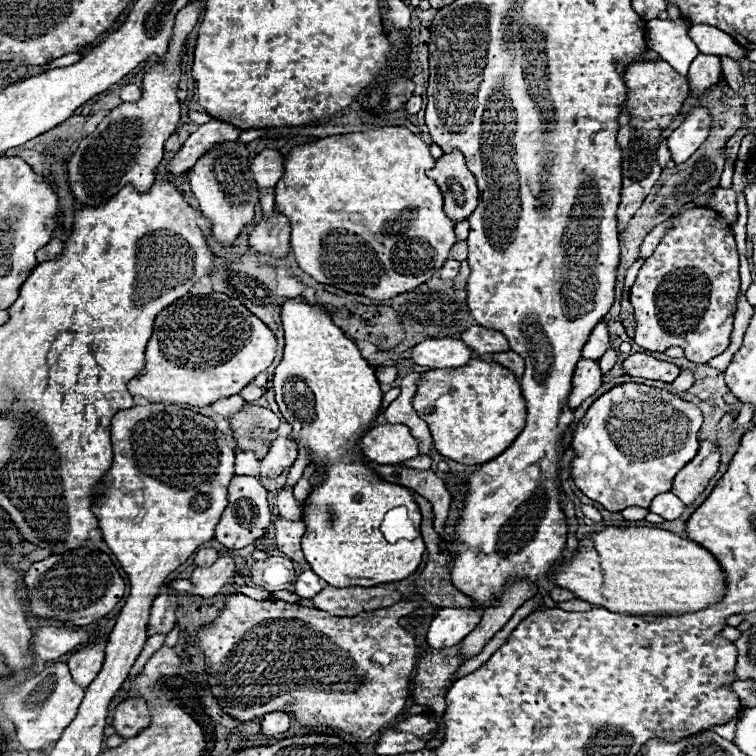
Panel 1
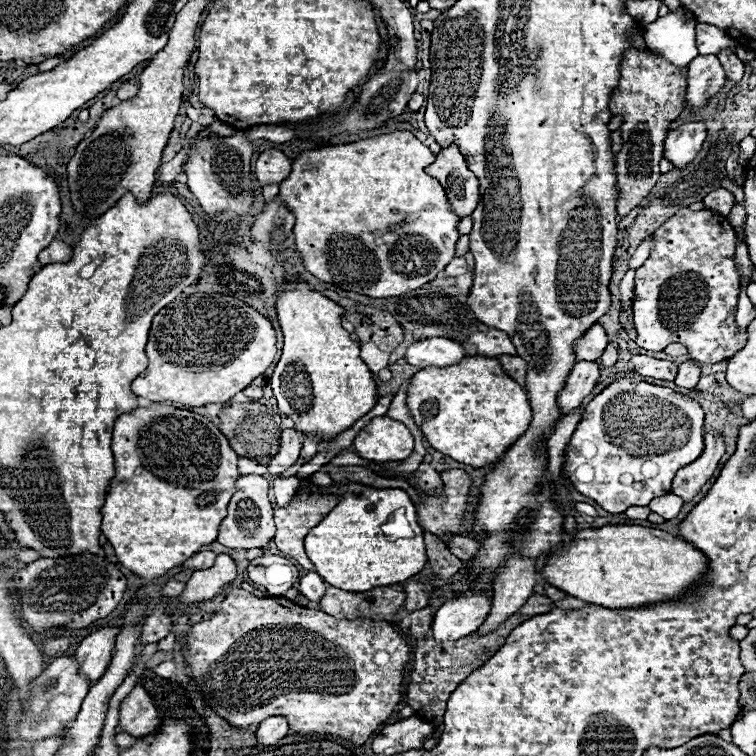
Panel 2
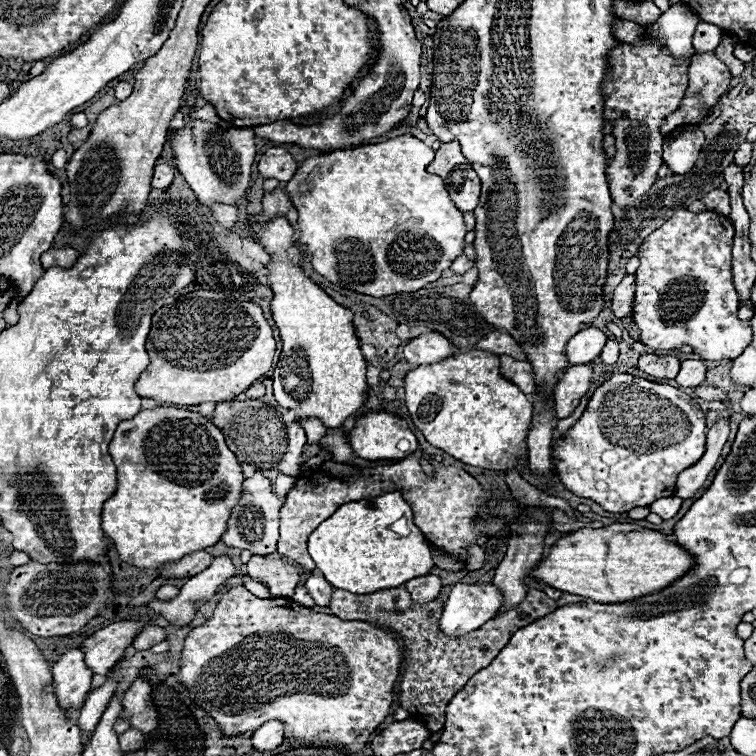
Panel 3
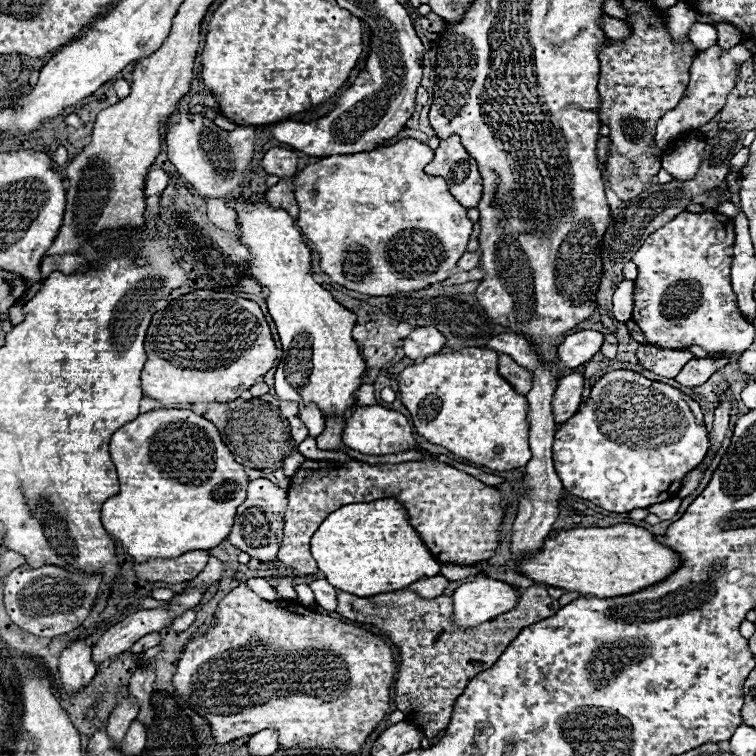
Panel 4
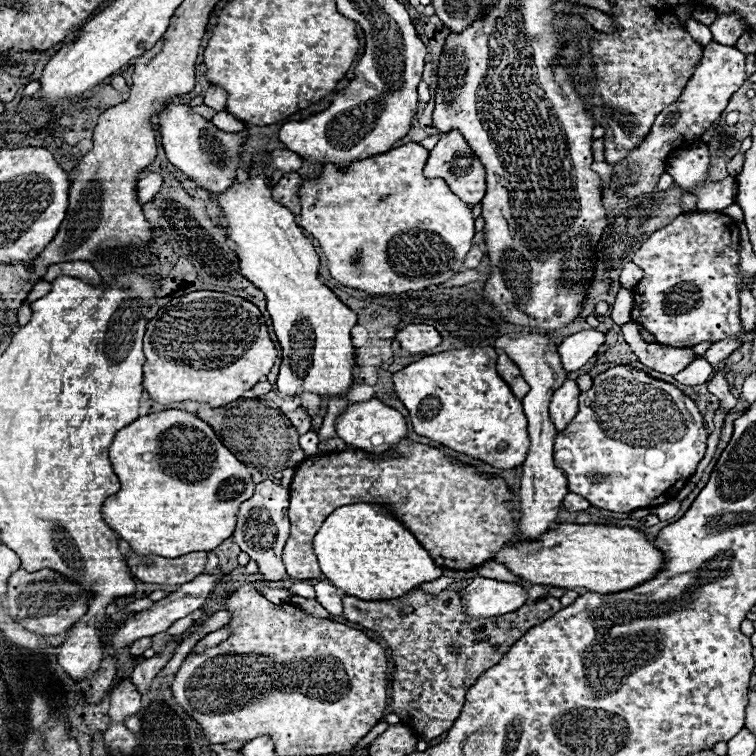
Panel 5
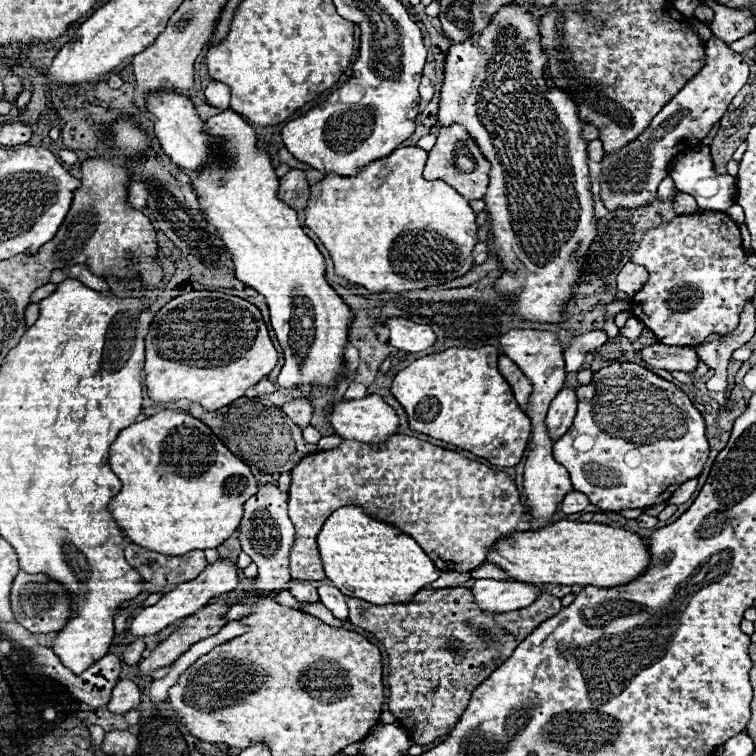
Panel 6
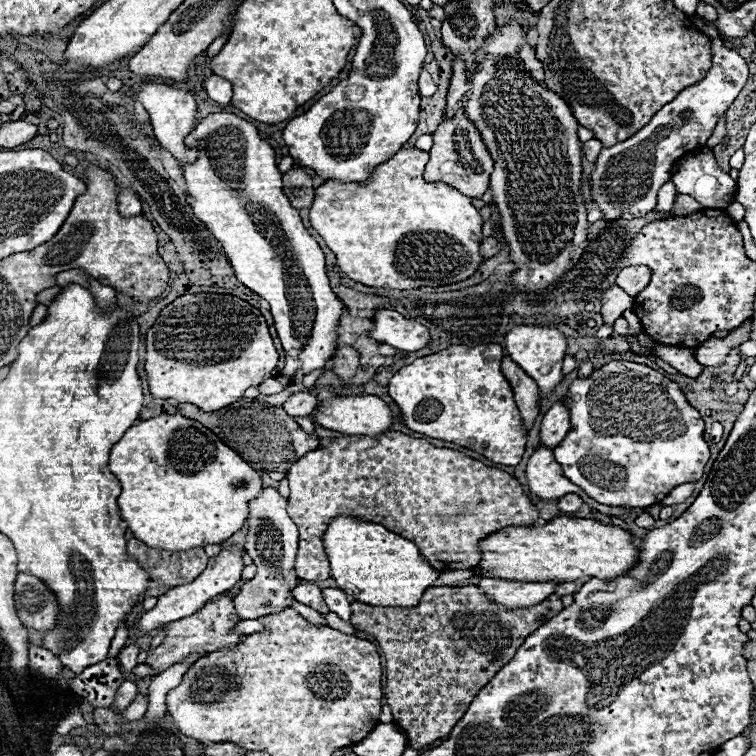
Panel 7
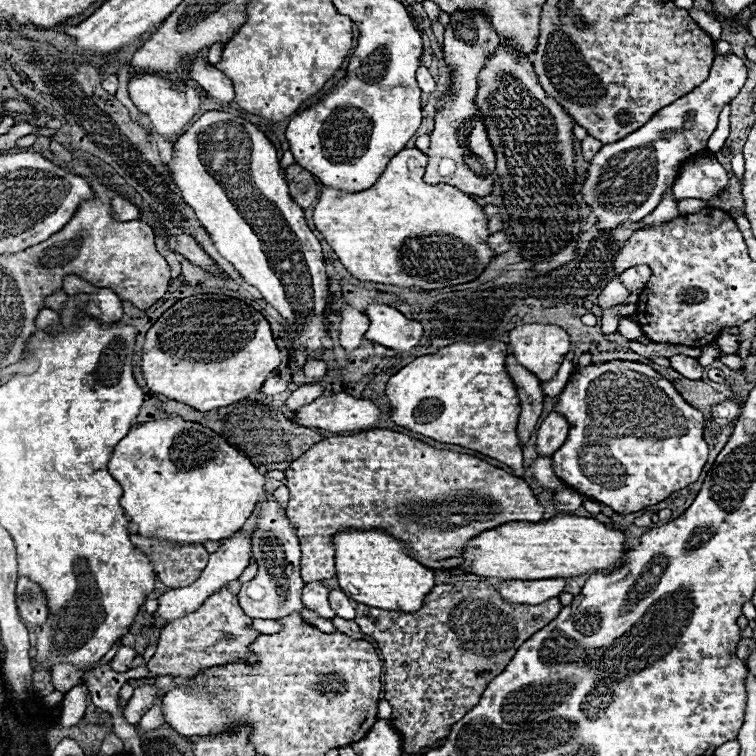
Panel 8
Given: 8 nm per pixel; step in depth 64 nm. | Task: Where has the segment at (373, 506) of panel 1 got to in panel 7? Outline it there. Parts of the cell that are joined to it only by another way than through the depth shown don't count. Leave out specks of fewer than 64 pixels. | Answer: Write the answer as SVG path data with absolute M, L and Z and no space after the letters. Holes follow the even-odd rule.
M230 112L208 114L198 124L198 128L194 128L190 140L186 142L194 144L196 140L202 140L202 144L198 146L202 148L202 152L198 152L198 164L182 166L186 190L190 196L196 198L196 202L192 204L194 214L206 224L206 228L224 248L236 272L236 278L270 304L274 326L286 352L286 366L280 376L290 382L298 374L306 376L314 370L326 370L338 346L338 322L344 304L336 298L328 284L324 252L304 228L298 210L282 194L282 174L276 168L276 154L272 146L260 138L258 130L250 122ZM350 514L336 516L322 536L326 558L330 562L330 576L336 580L338 588L364 604L372 606L400 606L410 608L418 604L418 596L438 578L434 570L418 552L412 540L406 540L382 524L358 520ZM350 582L351 589L346 585Z

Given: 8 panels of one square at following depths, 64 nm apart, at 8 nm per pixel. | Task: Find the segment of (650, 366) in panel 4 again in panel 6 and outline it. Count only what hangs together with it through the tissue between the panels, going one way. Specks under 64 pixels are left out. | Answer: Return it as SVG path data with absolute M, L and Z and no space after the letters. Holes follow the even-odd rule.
M630 312L628 320L625 326L620 330L620 333L628 338L630 342L634 342L634 340L640 336L644 328L644 324L642 324L642 322L640 322L640 320ZM652 344L646 348L640 348L640 356L646 364L654 368L662 368L666 372L692 372L698 366L696 348L692 346Z

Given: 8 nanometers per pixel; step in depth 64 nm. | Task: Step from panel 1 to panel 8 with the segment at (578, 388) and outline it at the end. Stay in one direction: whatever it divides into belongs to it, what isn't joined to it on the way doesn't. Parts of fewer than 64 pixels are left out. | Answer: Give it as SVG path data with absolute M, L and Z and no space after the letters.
M552 410L538 428L538 442L536 442L538 452L546 452L546 456L552 456L564 444L568 428L570 428L568 420L560 412Z

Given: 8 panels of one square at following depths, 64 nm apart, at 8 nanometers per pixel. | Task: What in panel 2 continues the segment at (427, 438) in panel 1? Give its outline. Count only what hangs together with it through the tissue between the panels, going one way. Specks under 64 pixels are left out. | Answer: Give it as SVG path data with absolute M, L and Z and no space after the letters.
M410 378L404 380L404 384L400 386L400 390L396 392L396 396L394 396L394 400L392 400L392 404L390 404L386 416L390 416L392 420L400 420L402 424L408 426L408 430L414 434L414 440L416 440L416 448L414 448L414 450L420 452L420 462L422 462L422 456L426 454L426 448L422 446L422 430L420 430L420 426L414 422L414 418L412 418L412 414L408 412L408 406L406 406L408 386L410 386Z

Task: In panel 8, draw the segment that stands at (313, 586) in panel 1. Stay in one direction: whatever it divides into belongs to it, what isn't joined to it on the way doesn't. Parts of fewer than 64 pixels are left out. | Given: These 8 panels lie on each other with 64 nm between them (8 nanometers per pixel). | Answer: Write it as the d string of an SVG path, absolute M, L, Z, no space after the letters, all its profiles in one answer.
M340 588L330 590L328 598L330 598L330 606L332 606L332 610L336 612L336 616L340 616L340 618L344 618L344 620L354 620L354 616L356 616L356 612L354 612L354 602L350 602L350 598L348 598Z

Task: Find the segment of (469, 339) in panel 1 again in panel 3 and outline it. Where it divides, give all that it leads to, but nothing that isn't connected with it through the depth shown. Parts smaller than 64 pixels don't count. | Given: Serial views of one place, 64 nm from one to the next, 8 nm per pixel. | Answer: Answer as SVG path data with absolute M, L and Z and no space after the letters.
M494 330L494 332L486 334L486 336L482 336L482 338L478 340L476 348L478 348L478 350L484 350L484 352L490 352L490 354L498 354L498 356L500 356L500 354L508 354L508 356L512 356L512 358L516 358L516 360L526 360L522 348L520 348L520 346L516 344L516 340L514 340L508 332L504 332L504 330Z

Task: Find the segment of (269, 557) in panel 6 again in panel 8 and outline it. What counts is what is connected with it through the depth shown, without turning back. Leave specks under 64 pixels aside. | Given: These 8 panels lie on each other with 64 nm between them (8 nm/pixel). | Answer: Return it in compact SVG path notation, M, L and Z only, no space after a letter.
M268 496L264 502L258 502L258 506L260 506L260 514L256 518L256 528L250 540L252 558L258 564L258 574L254 580L242 584L242 590L238 592L238 604L246 612L246 616L278 620L282 616L288 616L290 612L300 612L304 608L300 600L304 582L298 572L300 544L294 526L290 524L286 512L274 500L274 496Z

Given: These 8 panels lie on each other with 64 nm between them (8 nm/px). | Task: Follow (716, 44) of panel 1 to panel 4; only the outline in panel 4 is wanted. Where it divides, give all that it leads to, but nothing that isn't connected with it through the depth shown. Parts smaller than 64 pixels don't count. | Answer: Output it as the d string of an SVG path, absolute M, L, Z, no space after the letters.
M698 22L698 24L694 24L694 28L690 30L690 42L698 48L698 50L706 50L706 48L710 48L710 46L714 46L716 44L716 40L718 40L718 32L716 32L716 28L712 26L712 24L704 24L704 22Z

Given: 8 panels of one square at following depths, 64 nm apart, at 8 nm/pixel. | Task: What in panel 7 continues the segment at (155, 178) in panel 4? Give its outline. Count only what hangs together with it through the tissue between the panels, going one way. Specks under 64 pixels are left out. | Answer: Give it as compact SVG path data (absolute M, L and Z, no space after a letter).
M126 188L118 196L118 210L122 216L136 216L142 212L142 200L134 188Z

